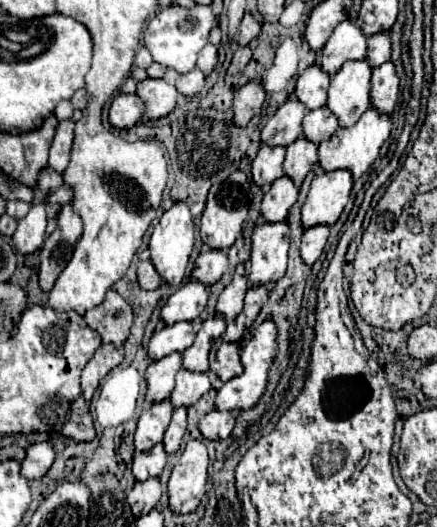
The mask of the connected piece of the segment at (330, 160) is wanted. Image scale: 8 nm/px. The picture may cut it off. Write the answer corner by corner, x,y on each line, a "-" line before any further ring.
370,107
356,125
346,127
346,129
338,129
328,141
318,145
318,165
324,171
336,171
336,169
346,169
352,173
354,179
358,179
378,157
382,143
390,137
390,117
388,115
380,115
374,107

